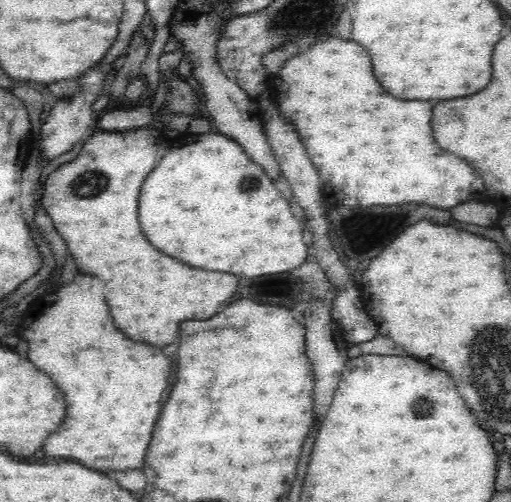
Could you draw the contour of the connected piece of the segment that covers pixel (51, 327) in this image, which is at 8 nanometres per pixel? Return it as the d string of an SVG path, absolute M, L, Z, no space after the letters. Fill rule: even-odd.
M78 276L70 286L58 288L54 294L44 294L34 308L34 318L20 322L20 336L30 346L28 358L32 364L56 380L58 388L66 396L64 424L44 442L46 456L72 458L86 468L98 472L124 472L138 470L144 464L146 448L152 438L152 428L162 410L162 394L168 388L170 360L150 344L138 344L126 340L112 324L108 304L104 300L104 284L90 276Z

